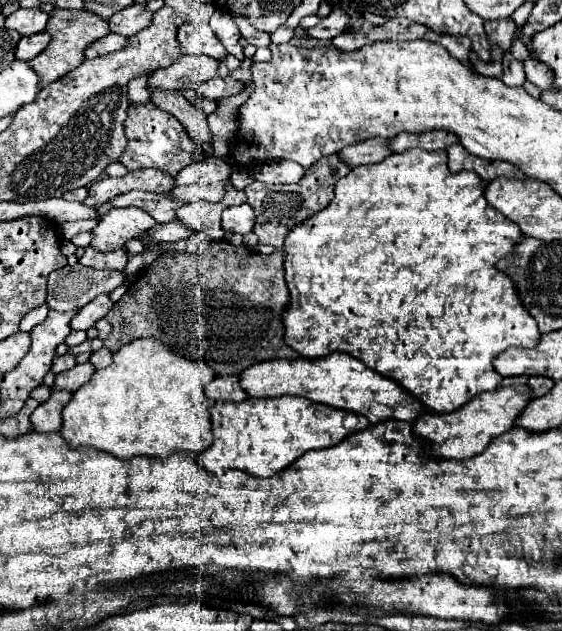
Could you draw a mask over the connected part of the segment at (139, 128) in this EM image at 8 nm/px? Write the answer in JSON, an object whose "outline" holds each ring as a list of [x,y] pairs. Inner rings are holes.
{"outline":[[[151,101],[147,105],[131,105],[125,121],[125,135],[127,135],[127,149],[119,157],[119,161],[129,169],[143,169],[143,167],[155,167],[159,171],[169,173],[175,177],[183,167],[193,163],[193,151],[199,149],[187,129],[169,113],[157,109]]]}

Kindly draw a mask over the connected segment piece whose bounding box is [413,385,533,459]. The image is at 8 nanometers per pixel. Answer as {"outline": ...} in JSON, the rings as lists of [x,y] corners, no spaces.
{"outline":[[[511,385],[511,387],[499,387],[497,391],[487,391],[473,401],[465,403],[461,409],[453,413],[425,413],[413,423],[413,431],[427,439],[431,445],[433,457],[445,457],[445,459],[469,459],[475,453],[481,453],[489,441],[497,439],[505,431],[515,427],[517,417],[523,413],[523,409],[531,403],[533,391],[527,385]]]}

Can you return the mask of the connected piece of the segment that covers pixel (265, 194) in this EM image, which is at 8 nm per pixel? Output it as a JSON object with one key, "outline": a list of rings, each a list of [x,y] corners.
{"outline":[[[333,155],[333,157],[325,157],[325,159],[317,161],[313,167],[309,167],[305,171],[305,177],[299,183],[293,183],[293,185],[267,185],[261,181],[249,183],[245,187],[245,195],[247,195],[247,203],[257,213],[253,231],[259,237],[259,243],[281,249],[283,241],[291,229],[299,227],[307,217],[311,217],[313,213],[319,213],[321,209],[325,209],[329,205],[329,201],[333,199],[335,183],[341,177],[345,177],[349,171],[351,171],[351,167],[347,163],[343,163],[341,157]]]}

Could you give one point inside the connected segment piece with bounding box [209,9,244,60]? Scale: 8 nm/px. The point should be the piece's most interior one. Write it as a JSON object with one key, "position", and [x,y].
{"position":[221,23]}

